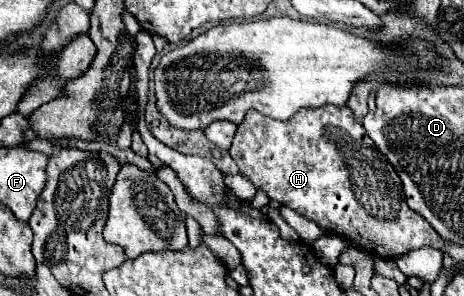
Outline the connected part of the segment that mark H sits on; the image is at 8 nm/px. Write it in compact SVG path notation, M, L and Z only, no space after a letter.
M311 108L301 110L297 116L281 122L269 116L263 116L257 110L249 110L245 120L237 126L233 146L229 150L231 158L239 166L239 174L255 184L255 188L263 190L269 200L277 200L283 206L289 206L297 214L315 222L325 234L335 234L345 238L349 246L359 250L369 250L373 244L375 250L383 250L387 260L395 260L409 250L431 246L445 254L447 244L429 228L429 222L407 206L403 184L399 174L393 170L389 160L377 150L373 140L367 136L363 124L353 116L353 112L345 108Z

